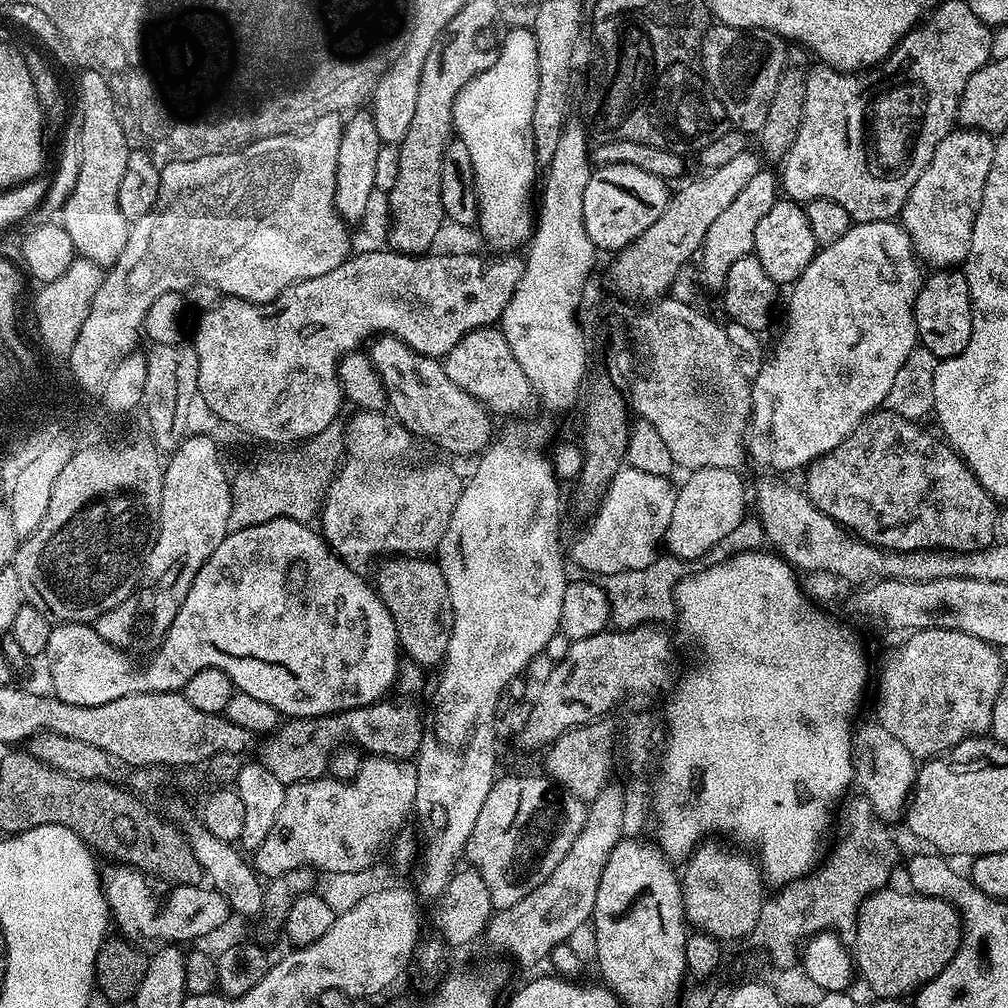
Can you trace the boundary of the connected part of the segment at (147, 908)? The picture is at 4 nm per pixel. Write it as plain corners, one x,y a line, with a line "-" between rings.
112,862
100,873
100,884
104,888
104,897
108,903
108,911
111,919
121,937
132,942
140,940
160,940
156,942
184,942
180,940
196,940
199,936
208,936
215,928
220,928
230,917
230,909
226,898
218,894
211,887
200,884
174,884
168,887
156,886
152,888
153,881
139,872
136,868
130,868
126,864

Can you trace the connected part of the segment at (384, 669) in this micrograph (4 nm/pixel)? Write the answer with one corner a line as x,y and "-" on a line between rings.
280,516
265,524
250,526
249,529
228,534
228,537
218,546
218,550
214,550
214,554
210,554
208,561
202,566
202,570
198,570
170,630
164,635
164,639
160,641
155,651
149,655
153,656
148,660
148,680
152,683
149,685
155,691
181,691
186,686
186,682
190,682
190,678
194,678
194,674
198,674
198,670
217,668
230,674
237,692
245,692
250,694
250,698
259,698
262,702
269,703
284,718
330,716
351,708
375,704
377,700
385,699
391,693
388,691
394,688
398,680
396,652
398,653
400,648
400,640
396,637
396,627
394,618
390,618
390,610
386,610
383,600
380,599
380,593
376,591
375,587
369,581
367,584
360,577
363,575
357,569
344,563
315,527
307,528
306,525
300,523
299,519

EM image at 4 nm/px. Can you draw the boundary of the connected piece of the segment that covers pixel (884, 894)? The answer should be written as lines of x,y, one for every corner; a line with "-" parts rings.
885,886
878,892
871,892
860,903
854,933
854,939
856,939
855,967
859,975
860,972
864,975
869,990
873,992
871,995
882,1000
911,997
923,984
935,978
947,966
950,958
954,958
960,945
962,931
960,913
952,905
933,896
921,896
911,890
899,892
898,889
892,887

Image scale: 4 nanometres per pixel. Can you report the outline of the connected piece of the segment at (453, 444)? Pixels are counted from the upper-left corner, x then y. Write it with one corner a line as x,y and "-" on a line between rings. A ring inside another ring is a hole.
387,334
373,339
369,347
368,359
383,382
389,409
413,437
424,438
458,456
477,455
491,443
494,433
487,407
454,385
439,359
420,355

